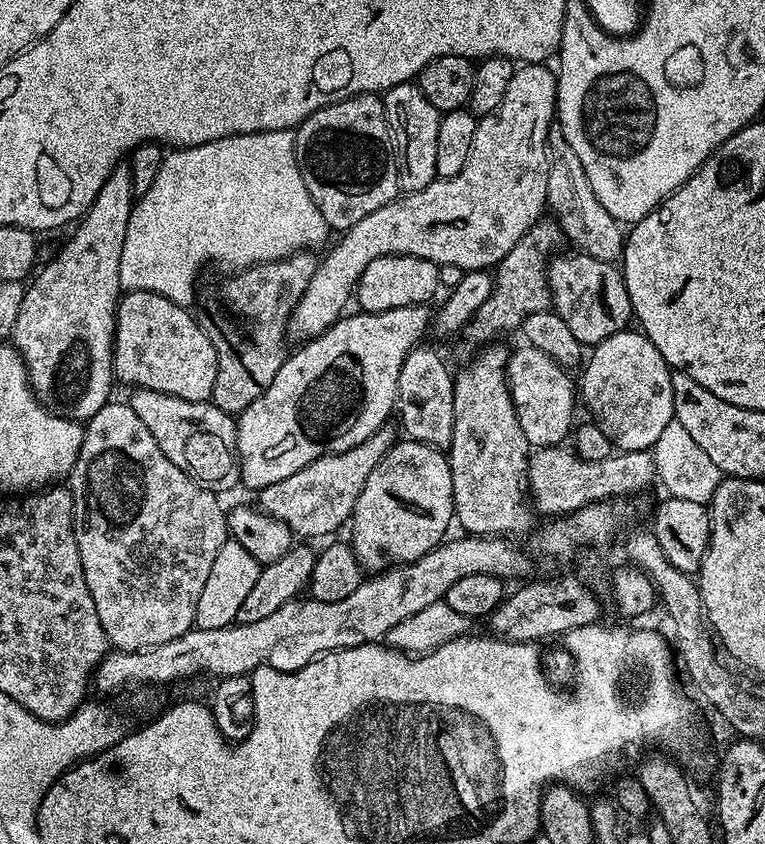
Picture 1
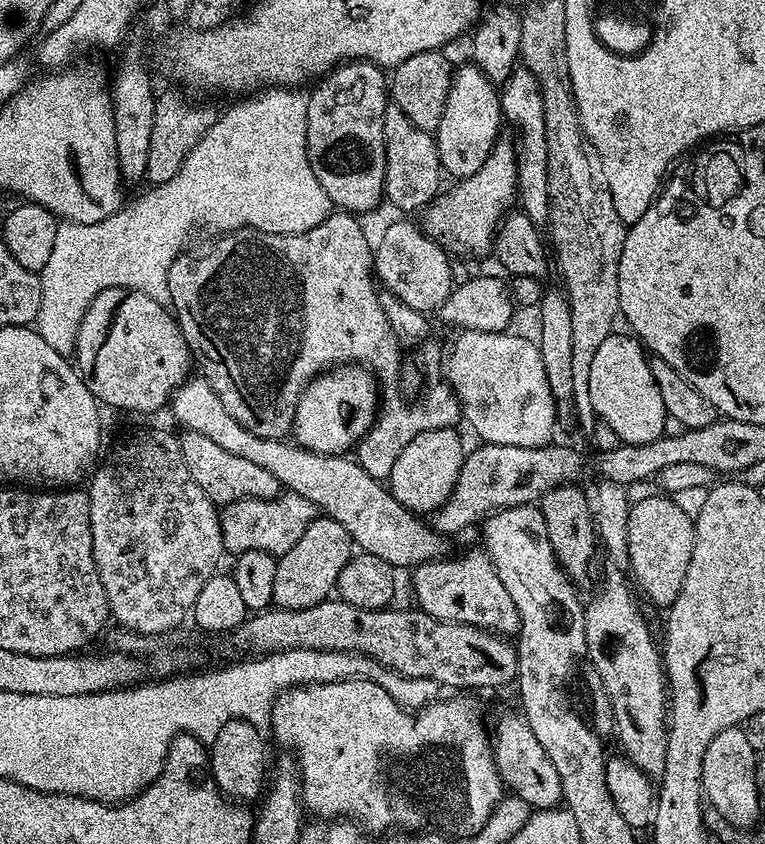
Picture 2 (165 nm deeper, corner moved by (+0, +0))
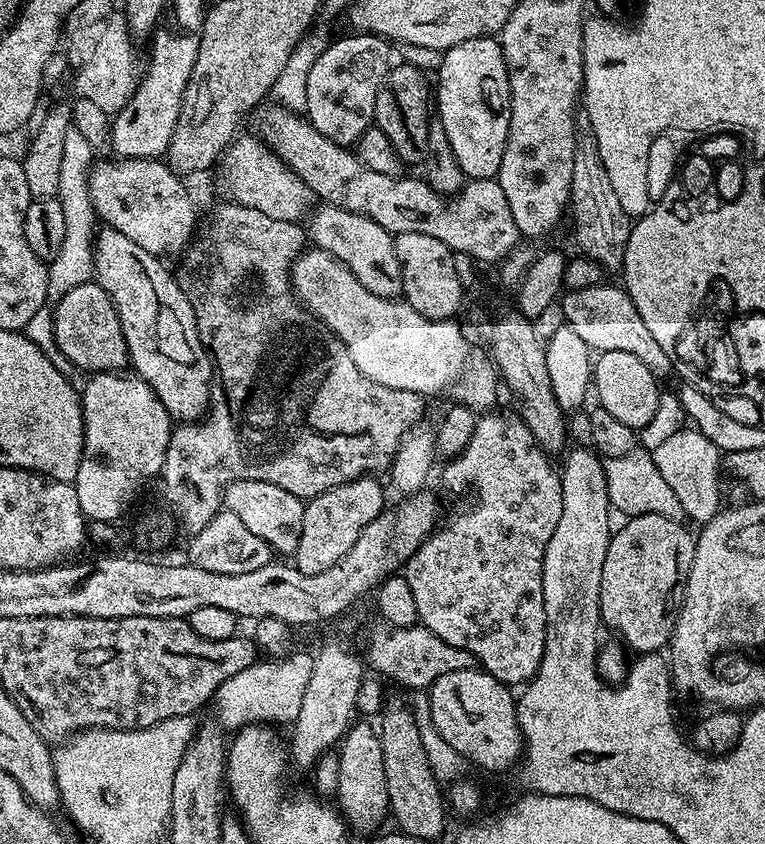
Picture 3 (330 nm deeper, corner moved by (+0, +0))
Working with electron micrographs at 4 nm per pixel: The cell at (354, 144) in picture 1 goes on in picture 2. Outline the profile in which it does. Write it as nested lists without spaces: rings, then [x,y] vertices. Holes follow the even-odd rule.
[[[354,60],[333,68],[317,84],[308,96],[306,114],[310,166],[337,209],[353,214],[368,212],[385,199],[384,111],[390,106],[385,69],[368,60]]]

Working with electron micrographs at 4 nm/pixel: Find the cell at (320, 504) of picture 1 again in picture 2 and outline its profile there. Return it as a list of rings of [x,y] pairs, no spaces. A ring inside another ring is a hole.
[[[281,491],[273,500],[236,500],[232,504],[223,505],[220,512],[220,533],[224,543],[224,552],[239,554],[251,548],[266,551],[278,558],[302,538],[306,526],[318,515],[316,505],[298,495],[297,492]]]

